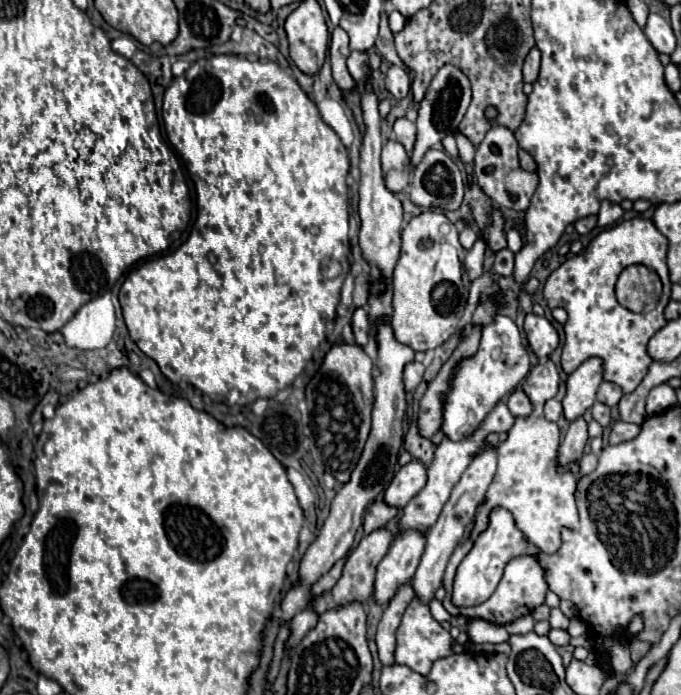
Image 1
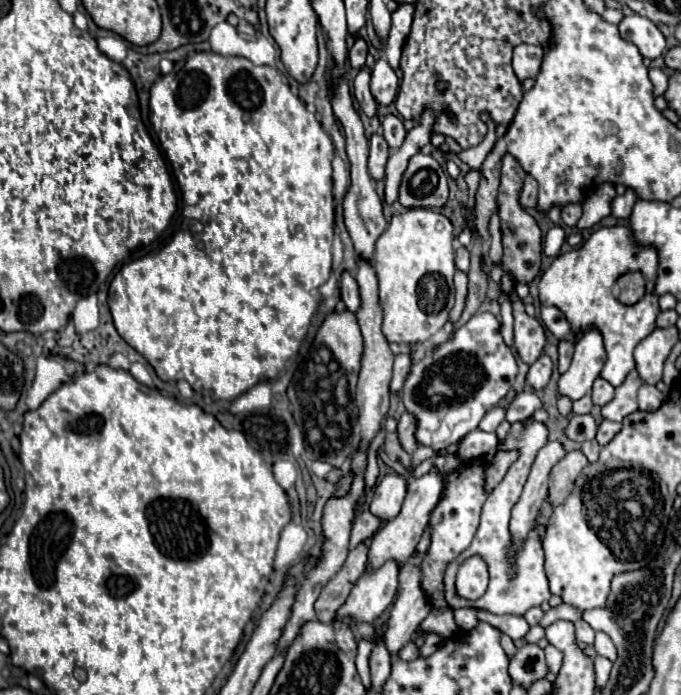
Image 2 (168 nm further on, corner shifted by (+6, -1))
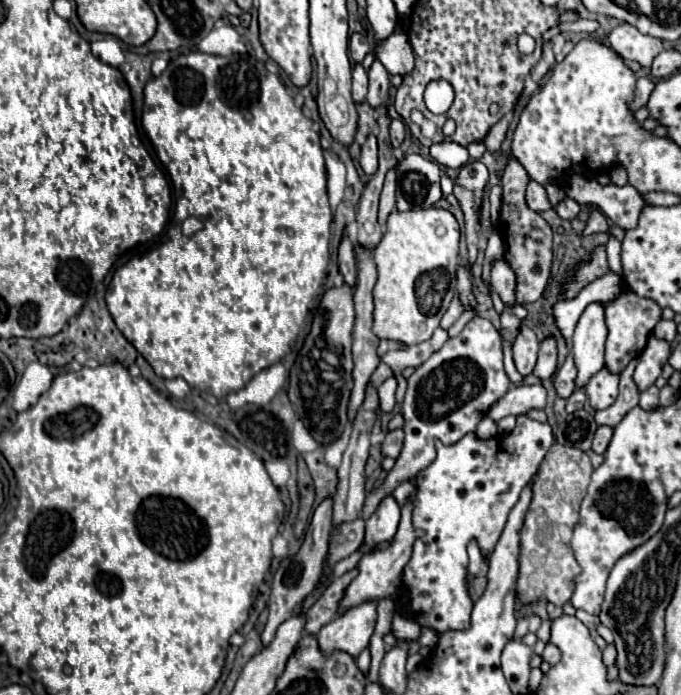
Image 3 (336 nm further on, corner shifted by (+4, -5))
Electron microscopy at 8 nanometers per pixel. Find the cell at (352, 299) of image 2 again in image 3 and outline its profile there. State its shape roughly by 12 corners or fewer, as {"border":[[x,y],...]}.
{"border":[[347,233],[339,243],[339,271],[351,287],[357,281],[355,245]]}

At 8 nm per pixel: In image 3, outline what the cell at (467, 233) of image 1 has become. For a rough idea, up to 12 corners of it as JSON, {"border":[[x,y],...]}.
{"border":[[463,267],[457,269],[457,295],[463,307],[477,307],[473,285]]}

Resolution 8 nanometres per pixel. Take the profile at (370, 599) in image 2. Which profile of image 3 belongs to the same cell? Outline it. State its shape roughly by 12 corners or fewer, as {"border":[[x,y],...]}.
{"border":[[375,601],[335,617],[317,633],[325,655],[353,659],[369,645]]}

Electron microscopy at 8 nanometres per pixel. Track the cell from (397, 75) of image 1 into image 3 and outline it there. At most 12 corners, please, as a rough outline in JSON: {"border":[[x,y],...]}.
{"border":[[379,59],[367,71],[367,103],[381,107],[389,99],[389,73]]}

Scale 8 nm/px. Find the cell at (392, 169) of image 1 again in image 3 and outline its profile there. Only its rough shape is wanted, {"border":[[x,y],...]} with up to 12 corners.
{"border":[[369,135],[361,145],[361,167],[367,175],[377,171],[377,139]]}

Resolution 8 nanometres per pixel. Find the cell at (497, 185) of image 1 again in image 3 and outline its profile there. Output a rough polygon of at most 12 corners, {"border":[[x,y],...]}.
{"border":[[529,181],[527,205],[537,213],[551,209],[547,191]]}

